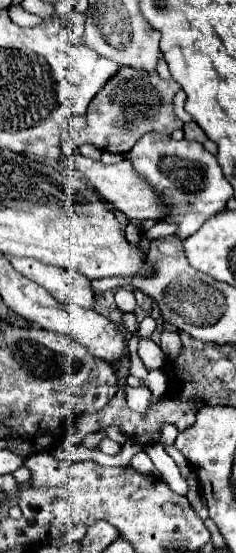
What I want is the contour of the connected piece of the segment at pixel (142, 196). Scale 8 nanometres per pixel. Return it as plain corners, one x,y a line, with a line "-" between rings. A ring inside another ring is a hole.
78,154
78,156
62,156
62,162
68,164
72,170
80,172
94,186
94,190
104,200
108,200
118,212
122,212
128,220
146,220
146,218
160,220
164,216
164,204
160,202
160,198
156,198
152,188
142,182
142,178
136,178
136,172
132,170
128,160
122,160
118,164
102,164

